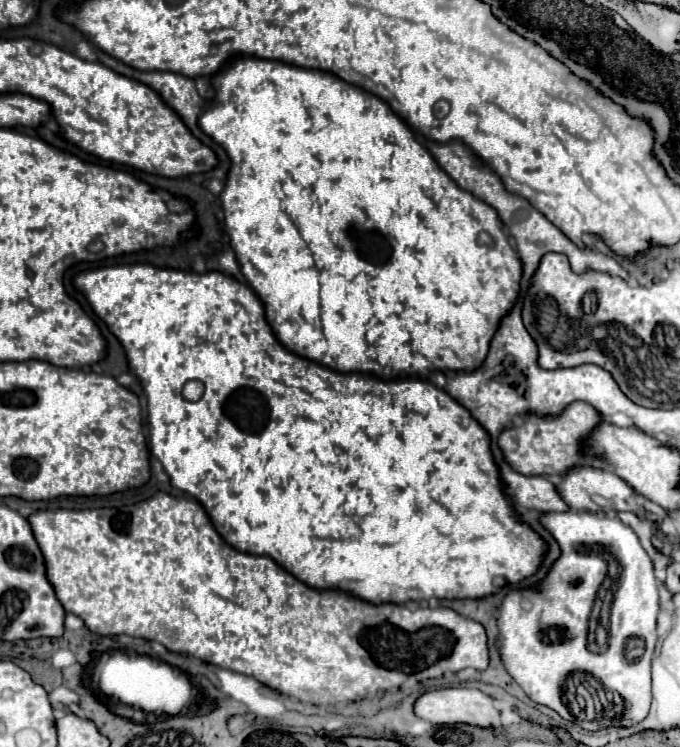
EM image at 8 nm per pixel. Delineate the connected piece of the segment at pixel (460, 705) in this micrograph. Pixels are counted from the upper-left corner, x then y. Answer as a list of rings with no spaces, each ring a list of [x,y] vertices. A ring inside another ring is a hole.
[[[439,688],[439,690],[429,690],[425,694],[421,694],[415,700],[413,706],[415,716],[431,722],[431,724],[457,724],[457,722],[465,722],[465,724],[475,724],[481,728],[499,728],[499,712],[493,706],[493,700],[473,688]]]

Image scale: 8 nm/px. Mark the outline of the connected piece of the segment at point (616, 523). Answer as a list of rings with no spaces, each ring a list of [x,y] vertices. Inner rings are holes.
[[[573,510],[545,512],[545,514],[541,514],[539,522],[545,526],[545,530],[559,544],[561,556],[547,570],[543,580],[529,586],[527,590],[525,588],[513,588],[503,598],[503,602],[499,606],[499,618],[497,618],[497,628],[499,628],[497,652],[499,652],[499,658],[505,666],[505,670],[511,674],[511,678],[523,688],[523,692],[533,702],[551,708],[565,720],[574,719],[579,726],[587,731],[598,731],[600,725],[596,721],[573,718],[569,707],[565,706],[563,700],[561,700],[561,684],[565,682],[567,674],[577,672],[577,670],[593,674],[605,686],[605,690],[619,692],[619,696],[625,702],[625,714],[621,718],[621,724],[625,724],[625,726],[637,724],[647,716],[649,704],[651,704],[651,654],[653,654],[655,642],[657,642],[657,614],[659,614],[659,594],[657,594],[657,586],[655,586],[653,562],[647,556],[647,552],[643,550],[643,546],[639,544],[637,534],[627,524],[623,524],[617,518],[617,514],[607,516],[607,514],[597,514],[597,512],[573,512]],[[585,546],[591,548],[591,554],[583,552]],[[609,556],[613,556],[619,562],[621,576],[619,576],[619,586],[617,586],[617,592],[615,592],[613,604],[611,604],[609,648],[605,648],[601,652],[593,652],[593,650],[589,650],[589,640],[587,640],[587,636],[589,636],[589,616],[591,616],[591,610],[593,610],[593,600],[597,596],[597,590],[599,590],[601,582],[605,580],[605,576],[609,572]],[[549,628],[563,628],[565,632],[559,640],[545,642],[543,632],[549,630]],[[631,638],[639,638],[639,640],[645,642],[645,652],[639,658],[637,656],[629,658],[627,652],[625,652],[627,642]]]

